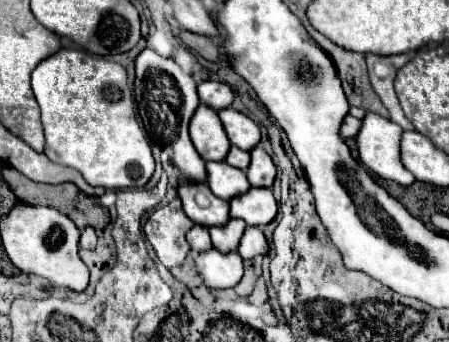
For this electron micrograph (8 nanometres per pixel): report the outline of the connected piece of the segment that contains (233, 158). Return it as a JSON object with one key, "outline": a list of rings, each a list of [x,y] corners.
{"outline":[[[231,147],[231,151],[229,151],[229,155],[227,155],[225,161],[229,165],[241,169],[241,171],[247,171],[247,167],[249,167],[249,153],[247,151],[241,151],[237,147]]]}

